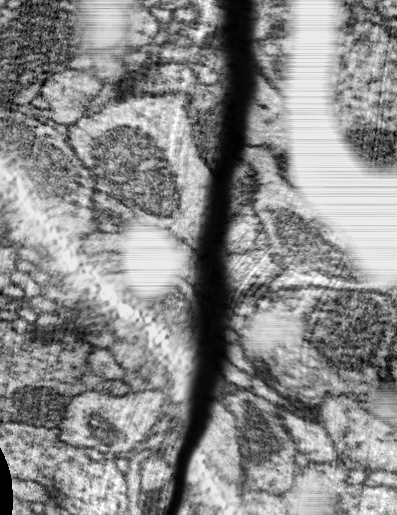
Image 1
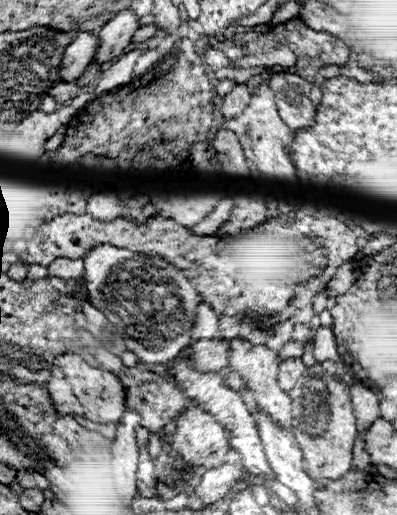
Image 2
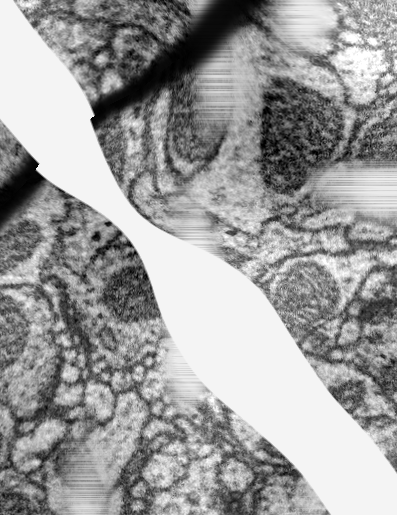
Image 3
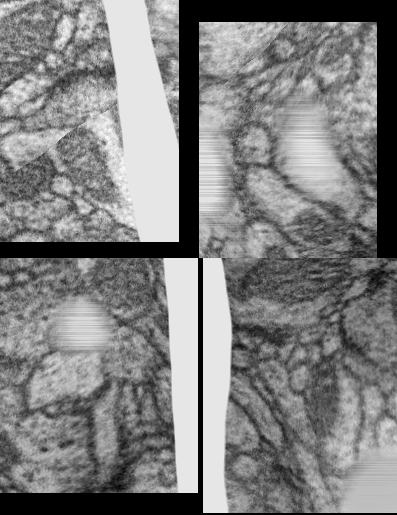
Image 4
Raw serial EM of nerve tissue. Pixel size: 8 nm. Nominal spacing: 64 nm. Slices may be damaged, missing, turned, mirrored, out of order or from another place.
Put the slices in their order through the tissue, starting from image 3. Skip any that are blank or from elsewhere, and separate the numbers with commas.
3, 1, 2, 4

